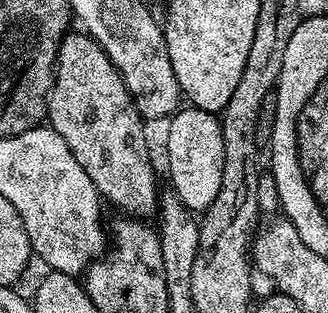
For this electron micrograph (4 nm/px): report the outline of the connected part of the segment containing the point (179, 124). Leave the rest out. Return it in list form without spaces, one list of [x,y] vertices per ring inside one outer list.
[[[193,106],[181,107],[167,123],[166,160],[169,185],[193,213],[207,210],[222,184],[222,165],[225,160],[219,117]]]

